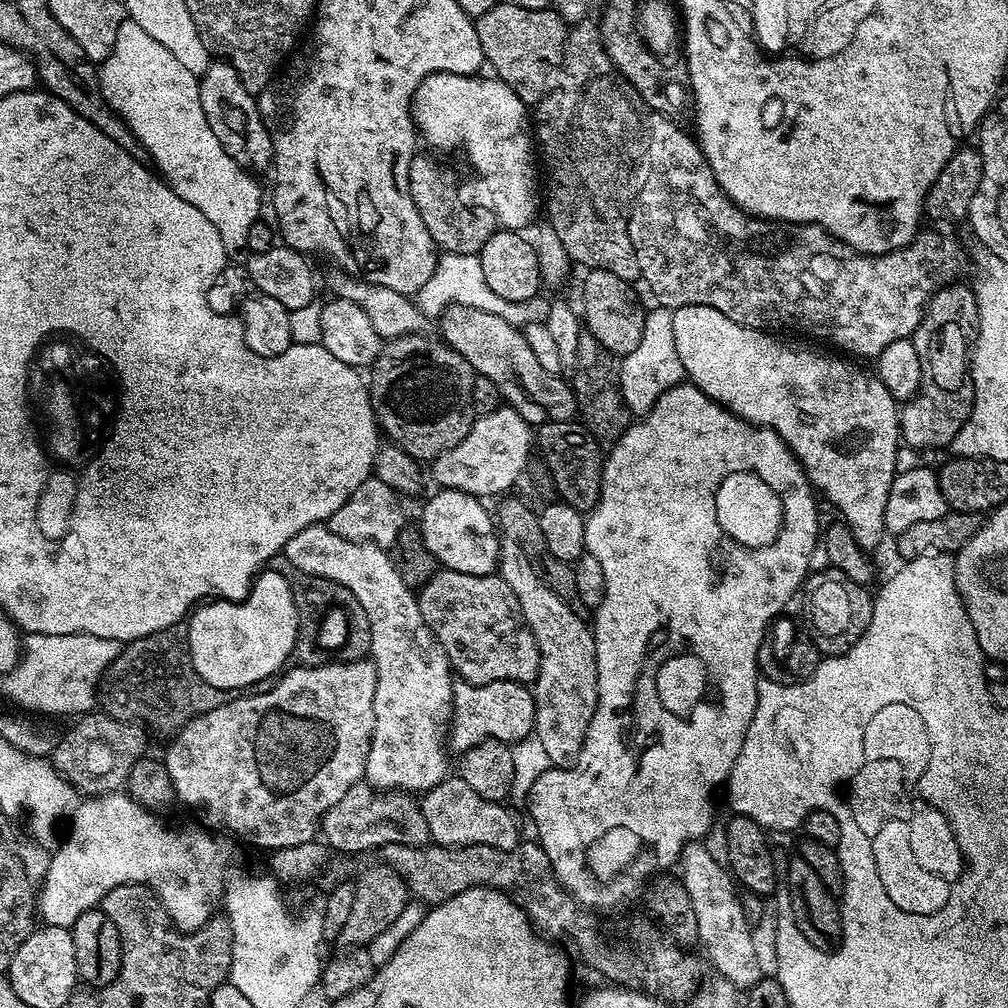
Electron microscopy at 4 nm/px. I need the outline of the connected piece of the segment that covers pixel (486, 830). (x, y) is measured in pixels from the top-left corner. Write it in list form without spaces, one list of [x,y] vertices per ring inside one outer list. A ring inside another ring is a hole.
[[[456,774],[449,775],[438,786],[423,793],[420,800],[428,835],[442,848],[492,846],[498,850],[510,850],[521,843],[522,836],[516,829],[516,820],[504,807],[501,801],[487,800],[477,791],[470,790],[470,786],[466,786],[466,782]]]

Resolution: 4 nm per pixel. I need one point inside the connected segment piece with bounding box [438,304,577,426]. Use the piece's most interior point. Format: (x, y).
(495, 349)

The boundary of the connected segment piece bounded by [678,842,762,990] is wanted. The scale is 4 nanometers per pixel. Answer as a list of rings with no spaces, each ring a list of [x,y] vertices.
[[[693,842],[680,852],[678,877],[690,896],[694,914],[698,917],[698,944],[704,947],[707,963],[716,967],[715,973],[729,980],[738,990],[753,988],[762,978],[760,956],[752,941],[752,928],[748,916],[740,905],[738,884],[727,867],[708,852],[704,842]]]

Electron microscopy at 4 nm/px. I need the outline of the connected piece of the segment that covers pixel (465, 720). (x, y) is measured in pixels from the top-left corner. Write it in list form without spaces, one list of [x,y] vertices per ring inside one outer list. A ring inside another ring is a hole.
[[[518,682],[457,683],[452,693],[452,707],[450,744],[453,749],[467,750],[483,740],[501,740],[504,744],[516,746],[519,740],[527,736],[529,739],[536,726],[536,698],[533,689]]]

